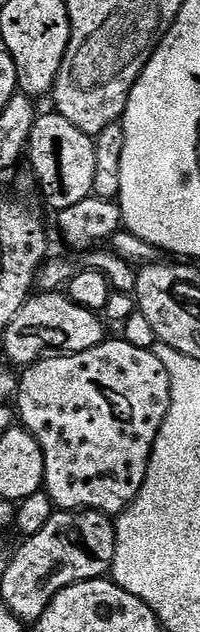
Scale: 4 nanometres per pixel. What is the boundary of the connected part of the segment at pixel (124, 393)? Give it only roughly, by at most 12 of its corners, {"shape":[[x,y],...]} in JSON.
{"shape":[[123,337],[22,372],[60,511],[118,517],[171,382]]}

